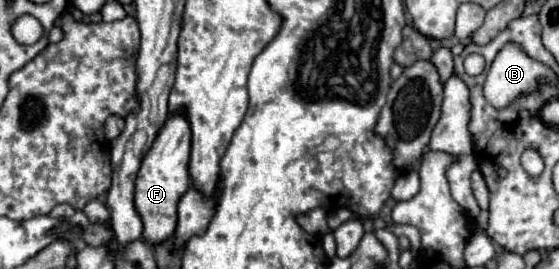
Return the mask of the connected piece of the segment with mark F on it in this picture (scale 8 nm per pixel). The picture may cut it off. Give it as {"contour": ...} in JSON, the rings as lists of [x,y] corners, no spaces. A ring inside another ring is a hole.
{"contour":[[[171,115],[163,129],[159,131],[159,139],[155,139],[153,147],[145,155],[137,181],[135,181],[135,209],[143,221],[143,239],[151,245],[165,243],[175,235],[177,229],[177,205],[179,199],[189,189],[189,123],[185,115]]]}

